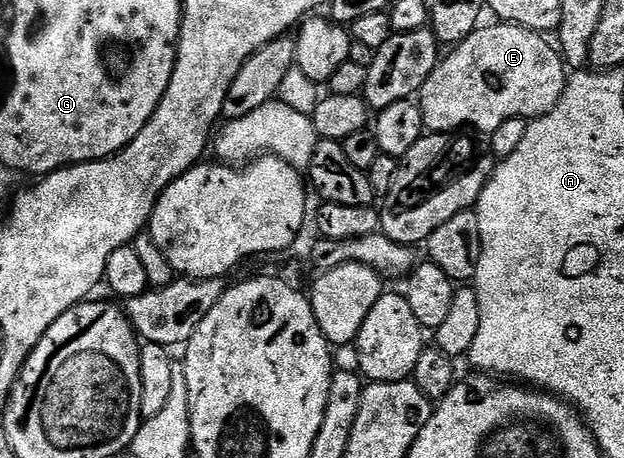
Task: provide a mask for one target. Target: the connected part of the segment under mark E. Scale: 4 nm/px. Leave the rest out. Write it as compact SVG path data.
M493 22L480 26L475 32L453 50L439 59L432 70L428 82L424 82L416 97L427 129L434 132L454 132L475 128L478 132L489 134L496 126L504 126L508 118L537 118L551 112L558 104L562 91L566 88L568 68L559 49L549 44L547 37L540 32L521 28L519 24Z

